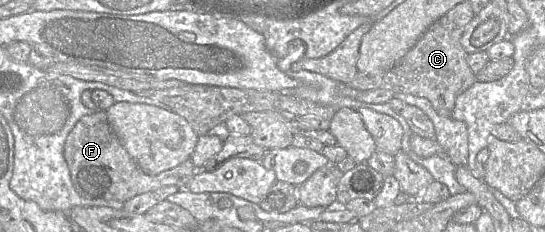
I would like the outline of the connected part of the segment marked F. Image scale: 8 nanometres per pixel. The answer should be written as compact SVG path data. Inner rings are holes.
M97 111L82 117L68 134L64 144L67 162L75 190L85 199L103 199L125 202L132 197L166 186L188 190L197 173L191 159L157 175L145 173L129 155L110 126L106 111Z

